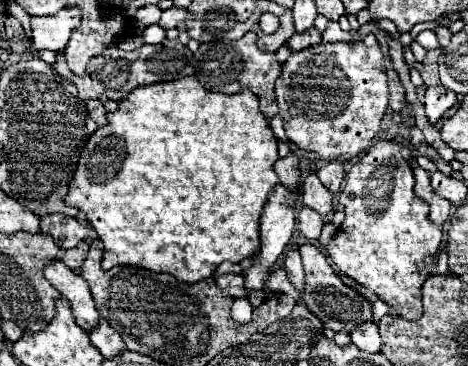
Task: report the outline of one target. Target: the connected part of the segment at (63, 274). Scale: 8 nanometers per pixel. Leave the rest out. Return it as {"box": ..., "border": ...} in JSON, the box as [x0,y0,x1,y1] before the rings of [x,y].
{"box":[44,260,100,332],"border":[[[54,260],[50,266],[46,266],[44,276],[62,296],[66,296],[70,300],[78,326],[86,332],[92,332],[96,328],[96,324],[100,322],[100,314],[94,306],[94,300],[90,296],[90,288],[84,282],[84,278],[74,274],[60,260]]]}

